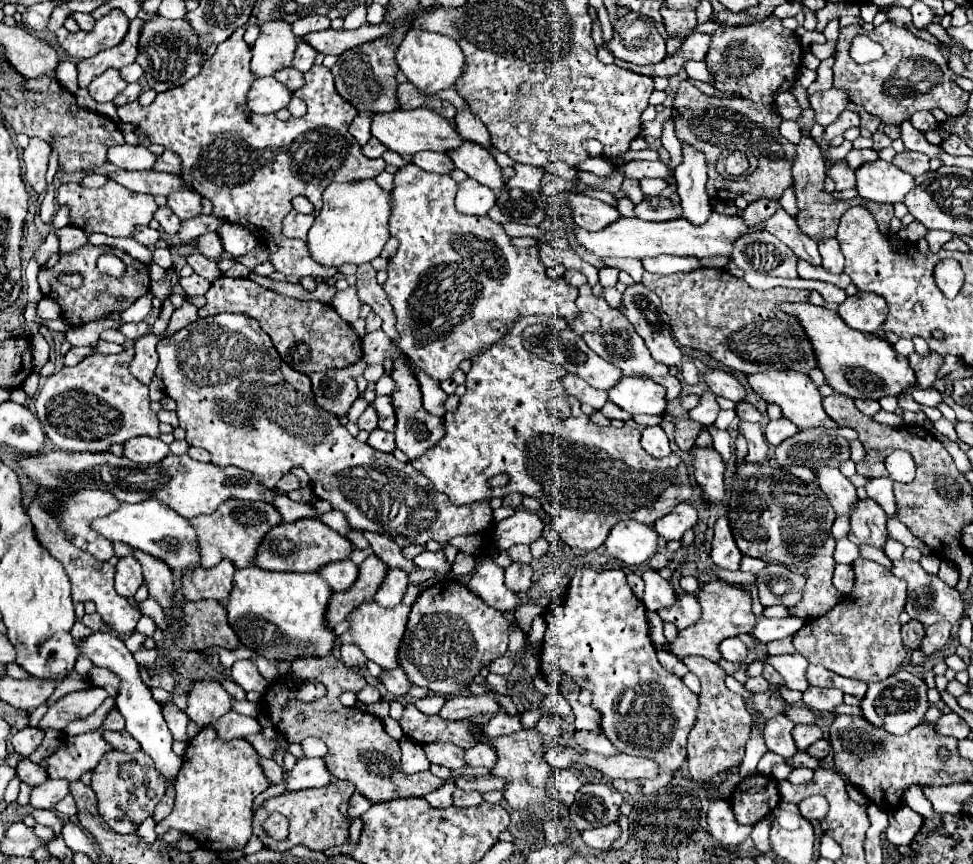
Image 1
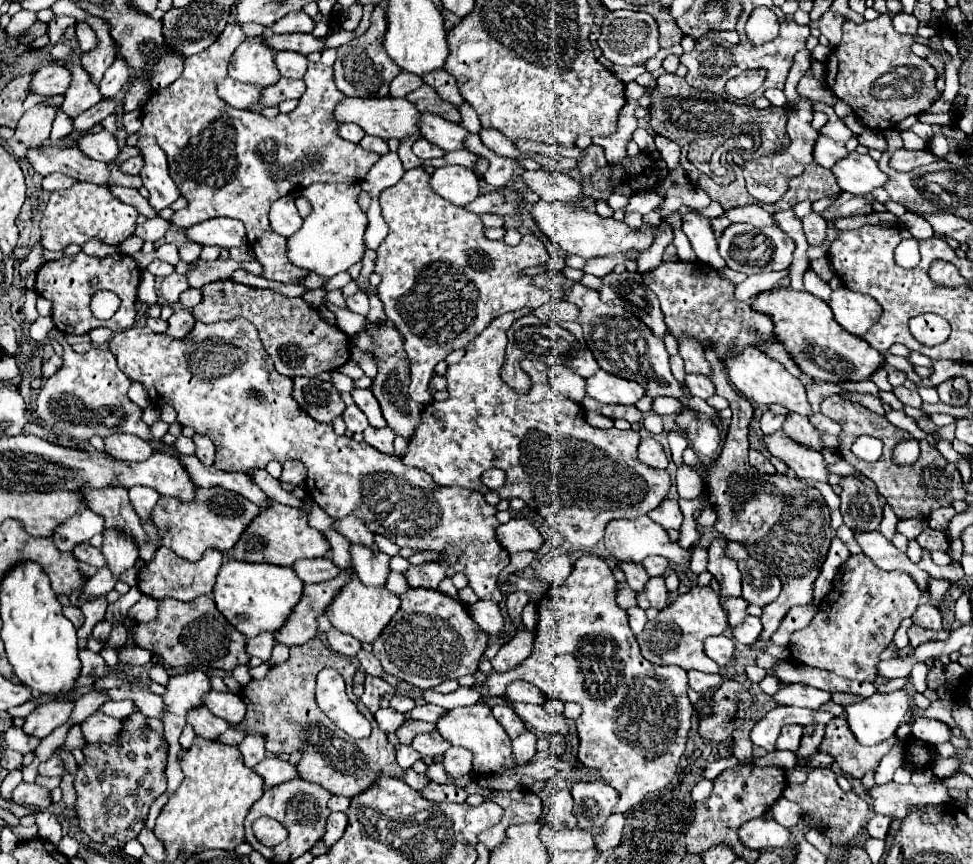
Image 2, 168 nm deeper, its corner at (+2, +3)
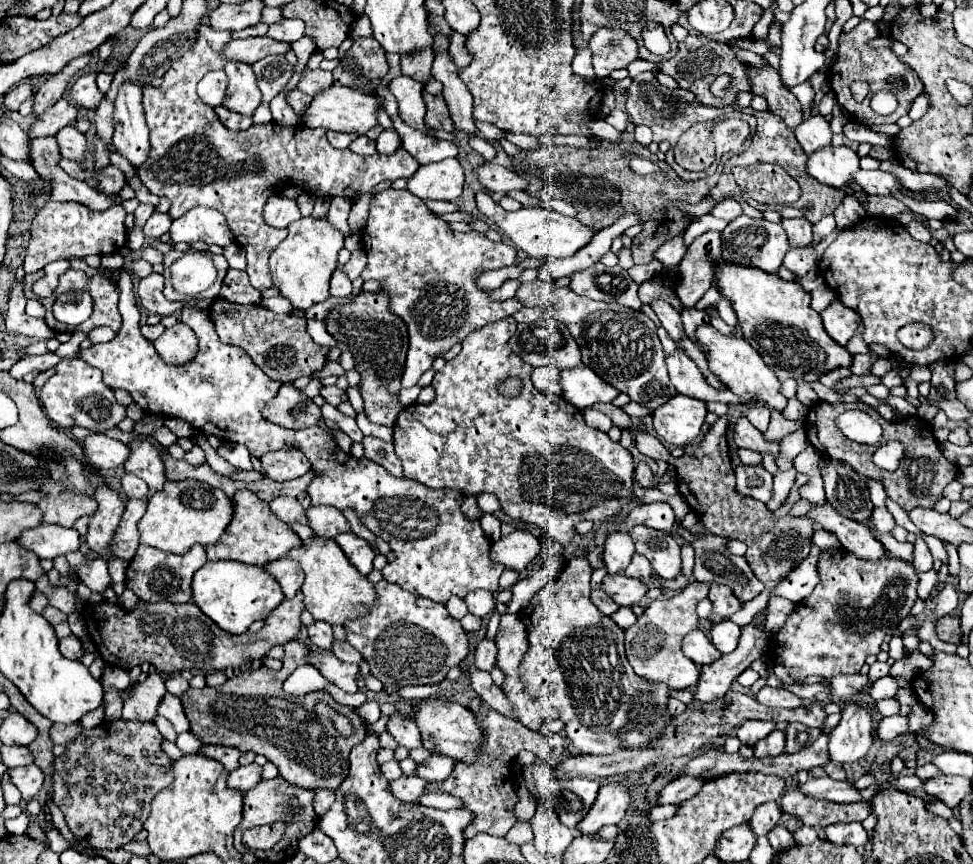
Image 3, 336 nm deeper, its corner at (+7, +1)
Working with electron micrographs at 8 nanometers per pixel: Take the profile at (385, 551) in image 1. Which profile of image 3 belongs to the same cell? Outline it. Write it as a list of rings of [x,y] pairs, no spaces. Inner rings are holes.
[[[319,505],[319,507],[309,507],[307,509],[309,525],[319,537],[333,537],[337,533],[347,533],[351,531],[349,523],[345,521],[343,513],[339,509],[333,509],[329,505]]]

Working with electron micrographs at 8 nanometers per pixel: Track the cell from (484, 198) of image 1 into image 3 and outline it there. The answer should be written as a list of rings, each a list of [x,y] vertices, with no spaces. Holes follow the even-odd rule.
[[[443,159],[439,163],[419,165],[415,175],[407,181],[407,189],[419,199],[455,201],[463,193],[463,169],[457,159]]]

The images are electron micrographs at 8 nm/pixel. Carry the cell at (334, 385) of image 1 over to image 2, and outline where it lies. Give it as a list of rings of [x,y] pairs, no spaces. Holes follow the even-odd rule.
[[[296,377],[294,379],[294,399],[302,409],[316,421],[330,423],[344,411],[344,401],[340,391],[332,381],[322,381],[318,377]]]

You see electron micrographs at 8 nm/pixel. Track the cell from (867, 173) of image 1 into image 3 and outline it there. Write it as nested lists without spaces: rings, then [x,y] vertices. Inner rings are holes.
[[[847,145],[819,147],[805,163],[805,173],[829,187],[845,187],[855,171],[859,171],[859,155]]]

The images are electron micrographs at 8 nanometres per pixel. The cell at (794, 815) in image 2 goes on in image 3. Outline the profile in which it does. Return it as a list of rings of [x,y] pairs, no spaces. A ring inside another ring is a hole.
[[[769,801],[755,809],[753,817],[749,819],[749,827],[755,837],[761,837],[761,835],[767,835],[769,827],[773,827],[773,823],[779,823],[779,819],[781,819],[779,805],[775,801]]]

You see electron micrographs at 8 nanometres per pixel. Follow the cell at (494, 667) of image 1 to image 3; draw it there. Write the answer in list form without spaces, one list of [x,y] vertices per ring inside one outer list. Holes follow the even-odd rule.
[[[481,639],[477,645],[475,645],[475,667],[477,669],[483,669],[483,671],[491,671],[495,667],[495,657],[497,657],[497,647],[491,639]]]

